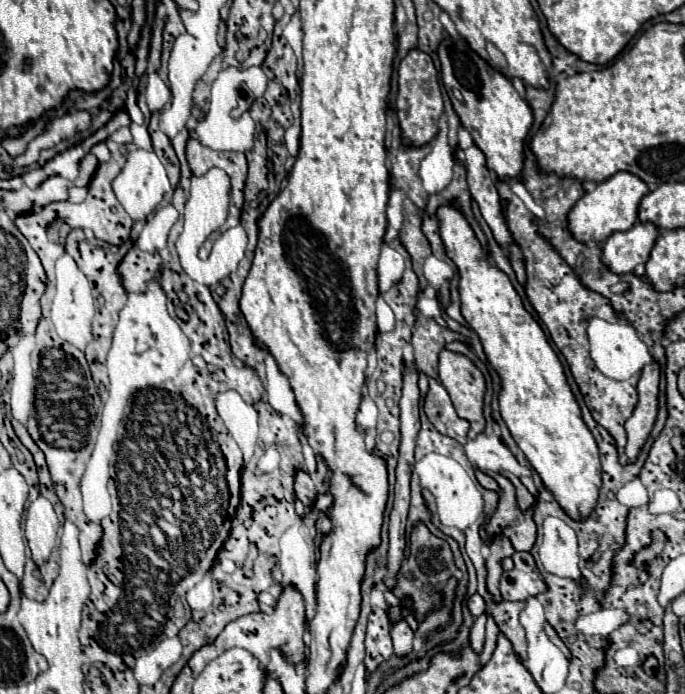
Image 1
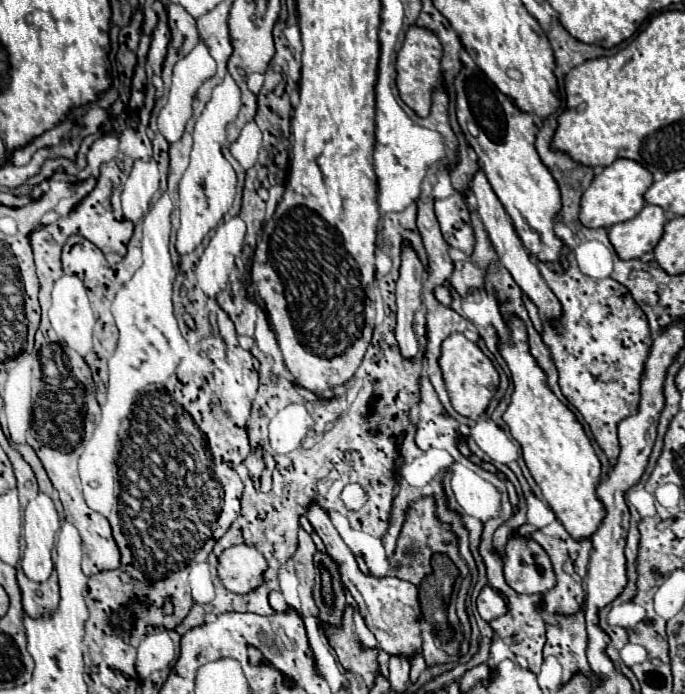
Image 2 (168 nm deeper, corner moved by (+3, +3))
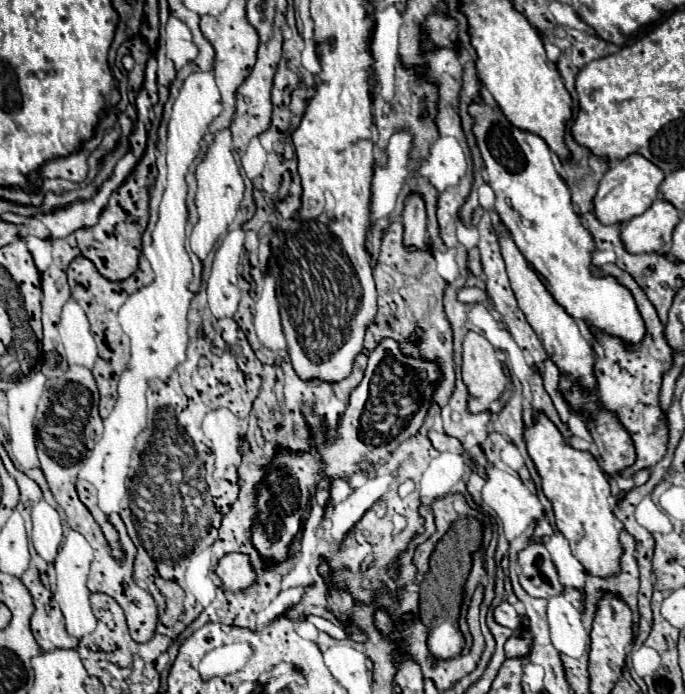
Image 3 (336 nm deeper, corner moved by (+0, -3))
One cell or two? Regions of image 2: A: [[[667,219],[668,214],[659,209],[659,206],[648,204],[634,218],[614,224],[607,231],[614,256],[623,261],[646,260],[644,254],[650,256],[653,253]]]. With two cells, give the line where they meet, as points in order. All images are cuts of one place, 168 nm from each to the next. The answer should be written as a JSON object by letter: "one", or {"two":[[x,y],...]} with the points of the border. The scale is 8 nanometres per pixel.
{"A":"one"}

